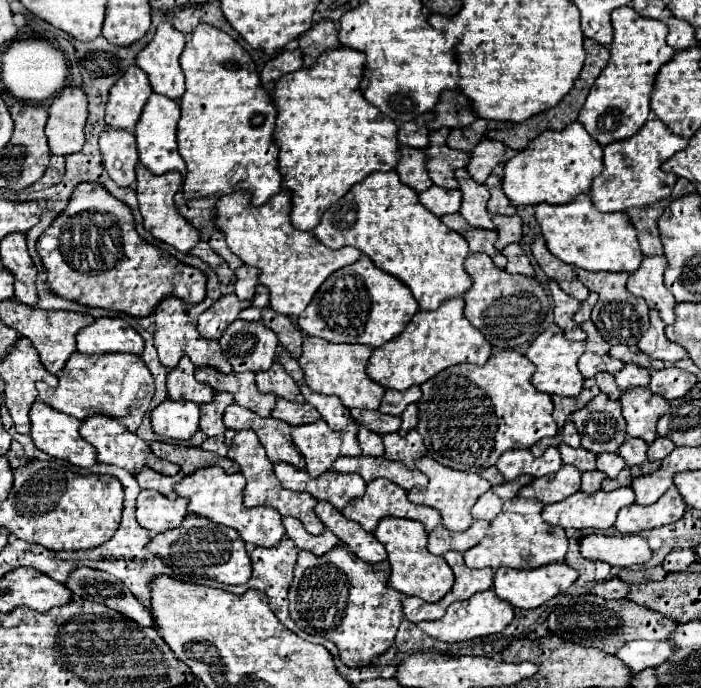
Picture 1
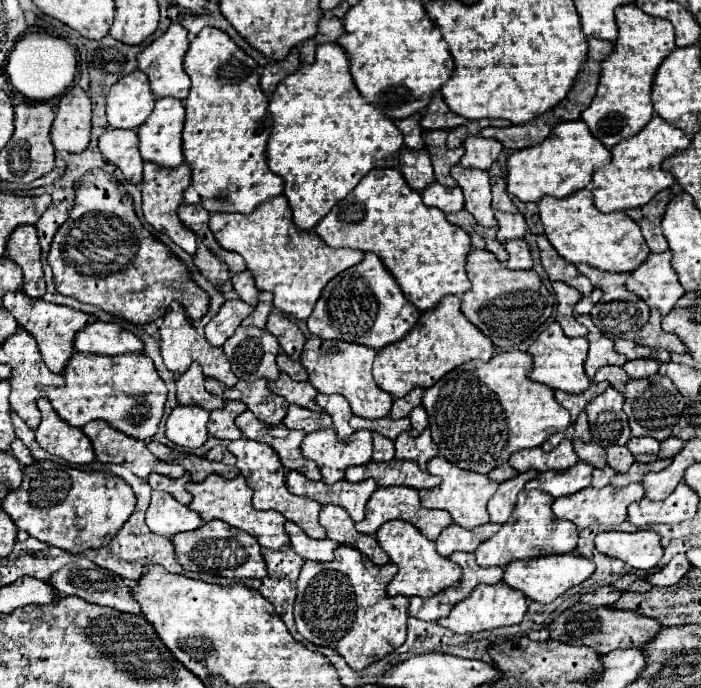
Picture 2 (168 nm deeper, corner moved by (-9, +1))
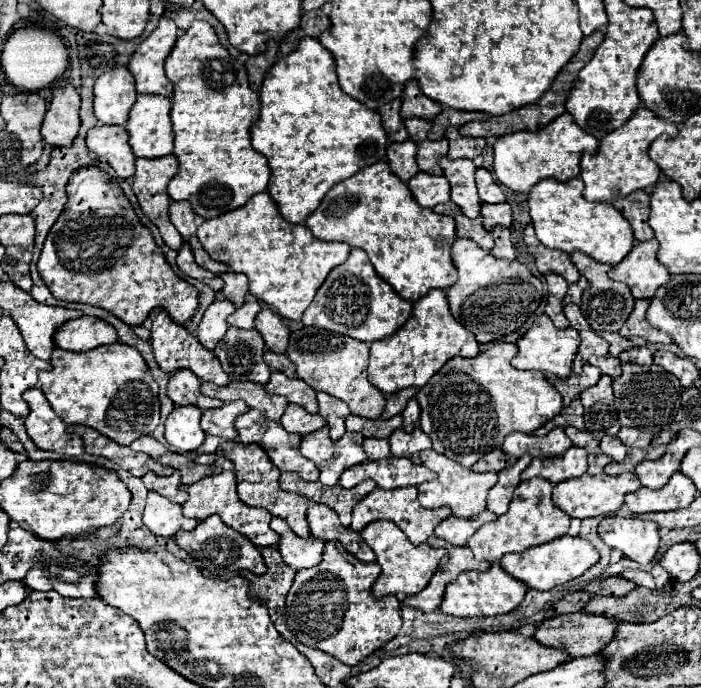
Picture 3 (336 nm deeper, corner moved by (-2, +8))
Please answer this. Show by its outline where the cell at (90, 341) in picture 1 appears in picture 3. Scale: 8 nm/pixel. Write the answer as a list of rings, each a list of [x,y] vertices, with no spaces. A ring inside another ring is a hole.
[[[81,316],[69,320],[55,332],[55,346],[71,352],[93,350],[97,346],[105,346],[113,342],[119,342],[117,330],[105,320],[95,316]]]

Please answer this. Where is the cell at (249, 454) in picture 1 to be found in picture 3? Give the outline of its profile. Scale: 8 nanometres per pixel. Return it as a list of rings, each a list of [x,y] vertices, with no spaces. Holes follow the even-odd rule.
[[[225,442],[223,444],[223,456],[229,458],[235,464],[235,474],[237,474],[237,492],[239,498],[247,504],[247,506],[255,506],[255,508],[265,508],[269,510],[273,516],[285,518],[287,524],[291,526],[291,530],[301,536],[307,538],[309,532],[309,524],[305,518],[309,500],[305,496],[299,494],[291,494],[279,488],[279,470],[275,468],[275,464],[269,462],[267,452],[263,452],[259,448],[259,444],[241,444],[241,442]]]

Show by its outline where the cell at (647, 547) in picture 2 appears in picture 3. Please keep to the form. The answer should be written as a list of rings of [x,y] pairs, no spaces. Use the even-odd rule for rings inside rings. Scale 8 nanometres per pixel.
[[[607,516],[599,522],[599,536],[609,548],[621,550],[627,558],[647,566],[659,548],[657,524],[639,518]]]

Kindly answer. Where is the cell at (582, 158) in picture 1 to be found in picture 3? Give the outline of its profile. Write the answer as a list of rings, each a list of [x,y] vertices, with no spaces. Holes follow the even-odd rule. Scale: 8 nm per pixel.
[[[565,112],[559,118],[555,118],[545,128],[539,128],[537,132],[515,132],[497,138],[495,142],[495,160],[493,170],[497,180],[507,186],[513,192],[529,192],[539,180],[555,178],[559,182],[567,182],[571,178],[579,176],[579,162],[581,154],[595,152],[599,142],[583,132],[579,124]]]

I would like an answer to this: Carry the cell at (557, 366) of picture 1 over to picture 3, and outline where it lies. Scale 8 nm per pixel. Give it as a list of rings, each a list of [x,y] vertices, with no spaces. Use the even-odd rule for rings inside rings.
[[[547,314],[539,316],[535,324],[517,340],[517,356],[511,360],[511,364],[517,370],[539,370],[543,374],[555,374],[557,378],[567,378],[571,374],[573,358],[579,348],[579,334],[573,328],[557,330]]]

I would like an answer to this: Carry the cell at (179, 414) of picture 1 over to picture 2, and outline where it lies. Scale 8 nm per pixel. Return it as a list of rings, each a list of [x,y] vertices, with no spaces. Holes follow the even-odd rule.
[[[178,405],[166,421],[166,437],[180,447],[202,447],[208,439],[208,419],[210,413],[206,409]]]

